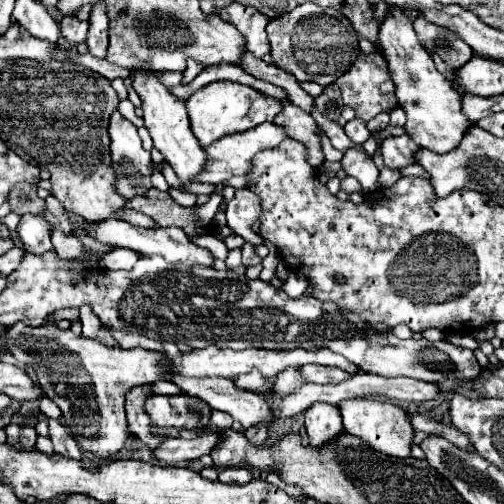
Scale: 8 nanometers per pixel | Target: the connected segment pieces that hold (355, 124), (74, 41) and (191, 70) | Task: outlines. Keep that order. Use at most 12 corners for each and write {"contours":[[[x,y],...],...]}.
{"contours":[[[353,119],[345,125],[347,137],[363,145],[371,131],[365,121]],[[63,17],[63,39],[71,45],[85,41],[89,25],[77,17]],[[195,61],[187,63],[181,85],[191,83],[201,71],[203,65]]]}

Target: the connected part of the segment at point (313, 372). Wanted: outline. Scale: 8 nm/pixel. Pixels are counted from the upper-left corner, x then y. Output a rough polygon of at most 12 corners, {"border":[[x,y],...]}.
{"border":[[303,365],[309,383],[339,383],[351,377],[337,367]]}

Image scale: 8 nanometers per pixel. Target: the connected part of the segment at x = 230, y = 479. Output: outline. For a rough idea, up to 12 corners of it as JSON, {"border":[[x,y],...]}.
{"border":[[227,467],[219,471],[219,481],[245,485],[253,479],[251,469]]}

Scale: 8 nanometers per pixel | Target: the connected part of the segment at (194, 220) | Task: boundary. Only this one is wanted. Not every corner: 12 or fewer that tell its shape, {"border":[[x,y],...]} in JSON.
{"border":[[159,189],[131,199],[159,227],[181,227],[189,237],[205,235],[221,205],[181,207]]}

